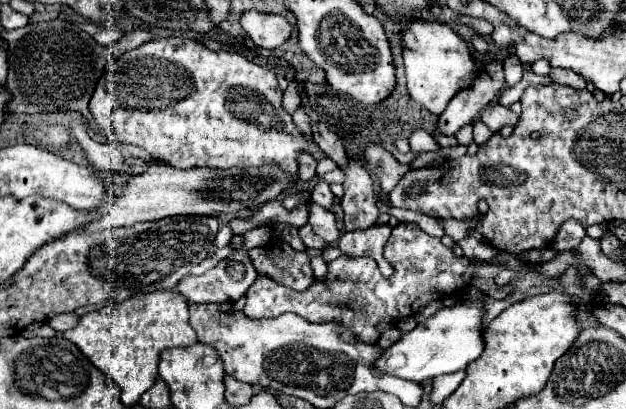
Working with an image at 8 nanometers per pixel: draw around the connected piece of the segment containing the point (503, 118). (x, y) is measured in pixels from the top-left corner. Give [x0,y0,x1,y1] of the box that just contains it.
[479,103,519,133]

